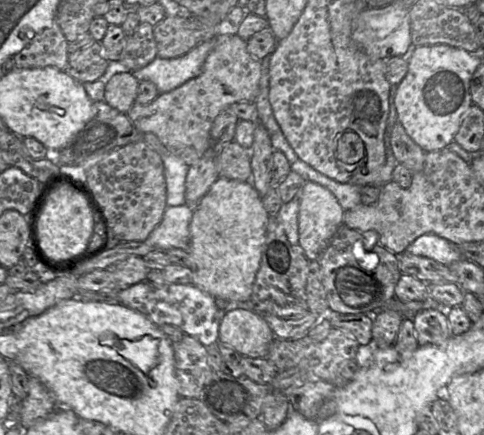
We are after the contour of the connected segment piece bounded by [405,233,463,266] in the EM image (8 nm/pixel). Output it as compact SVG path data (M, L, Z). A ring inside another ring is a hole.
M428 233L415 239L405 252L450 266L463 258L457 245L459 244L453 244L442 237Z

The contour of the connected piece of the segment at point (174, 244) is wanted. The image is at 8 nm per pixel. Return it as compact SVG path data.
M186 204L166 207L161 222L145 242L153 248L163 251L172 248L188 251L192 216L193 207Z

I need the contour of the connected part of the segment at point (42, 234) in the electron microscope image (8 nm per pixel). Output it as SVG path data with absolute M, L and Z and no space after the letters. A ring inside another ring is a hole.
M66 179L59 180L49 189L38 220L39 243L49 257L63 259L87 249L95 226L95 209L83 190L73 186Z

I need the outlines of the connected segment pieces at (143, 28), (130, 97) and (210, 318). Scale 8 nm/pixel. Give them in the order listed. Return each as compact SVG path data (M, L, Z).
M140 23L135 32L127 36L119 62L130 71L135 71L148 65L156 56L154 26Z
M131 72L116 73L107 82L104 101L122 113L128 113L138 93L139 81Z
M147 282L120 288L118 302L146 316L158 327L169 324L196 338L205 347L217 344L221 321L227 310L220 309L216 299L195 285L165 284L152 287Z

